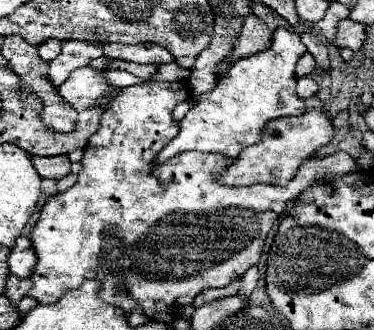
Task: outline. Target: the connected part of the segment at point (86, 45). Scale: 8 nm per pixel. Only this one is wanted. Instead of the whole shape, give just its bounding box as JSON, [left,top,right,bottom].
[49,41,103,89]

